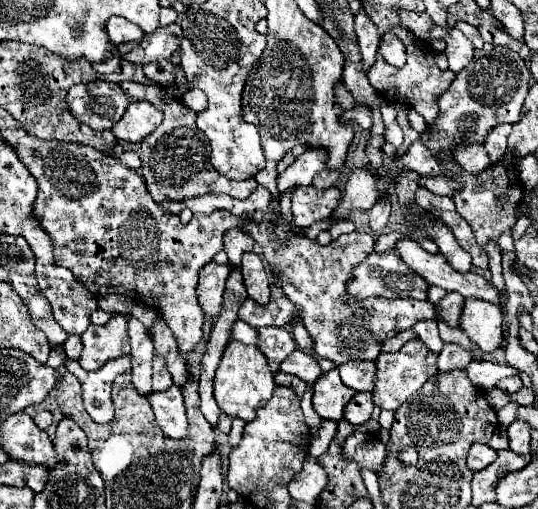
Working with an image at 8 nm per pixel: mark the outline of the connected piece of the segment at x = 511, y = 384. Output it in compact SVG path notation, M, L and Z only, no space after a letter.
M514 375L514 377L506 377L506 379L502 379L502 381L498 383L498 387L500 387L506 395L512 395L514 391L522 389L522 381L520 381L518 375Z

